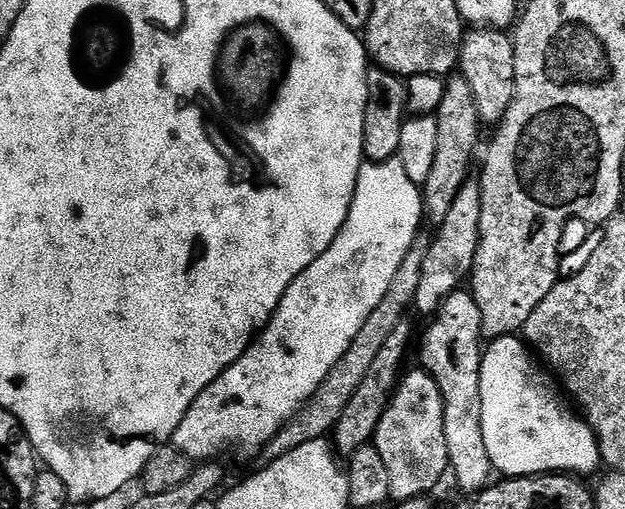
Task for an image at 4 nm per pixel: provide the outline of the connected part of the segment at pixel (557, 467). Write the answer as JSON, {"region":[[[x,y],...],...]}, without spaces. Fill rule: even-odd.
{"region":[[[515,334],[501,336],[492,339],[488,344],[491,345],[488,348],[486,345],[479,362],[477,407],[479,426],[492,469],[503,478],[522,478],[548,474],[579,474],[575,472],[591,472],[595,467],[600,467],[599,441],[587,423],[579,418],[574,420],[571,416],[559,416],[555,408],[549,409],[547,416],[541,409],[535,408],[534,386],[527,380],[519,380],[520,337]]]}

